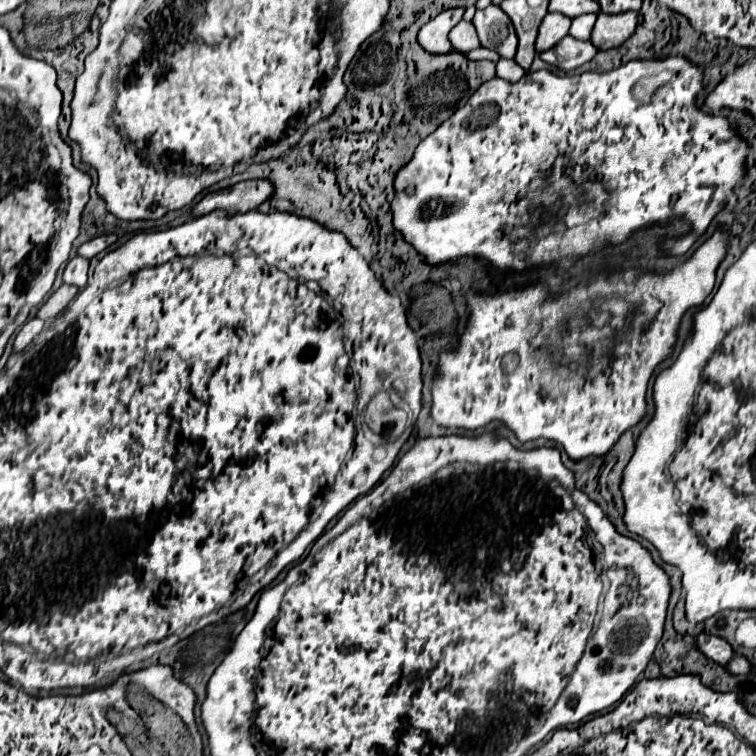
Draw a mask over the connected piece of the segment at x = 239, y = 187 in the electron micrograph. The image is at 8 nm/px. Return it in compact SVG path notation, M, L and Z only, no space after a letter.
M266 179L242 181L228 189L220 189L220 191L204 195L204 199L200 203L196 203L196 207L192 209L190 217L206 215L216 209L222 209L228 215L246 213L248 209L256 209L262 201L266 201L272 195L272 191L274 189L272 189L270 181L266 181Z

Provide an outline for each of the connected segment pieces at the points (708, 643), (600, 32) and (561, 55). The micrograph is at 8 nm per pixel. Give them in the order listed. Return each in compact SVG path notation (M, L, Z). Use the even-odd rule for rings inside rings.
M700 633L698 635L698 649L712 661L716 661L718 665L728 665L732 659L734 659L734 649L730 647L730 643L722 637L716 637L716 635L706 635L706 633Z
M600 13L590 41L598 49L612 49L622 45L634 33L636 17L638 13L620 13L620 15Z
M566 37L552 49L540 53L540 59L544 59L550 65L556 65L564 71L572 71L586 61L590 61L598 49L590 41L578 41L576 37Z

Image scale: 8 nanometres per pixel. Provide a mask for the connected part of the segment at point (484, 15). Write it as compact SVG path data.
M498 5L478 9L472 23L478 31L482 47L496 51L504 59L514 59L518 37L510 17Z

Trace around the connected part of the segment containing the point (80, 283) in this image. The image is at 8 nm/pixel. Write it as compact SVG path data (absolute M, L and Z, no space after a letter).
M82 257L70 259L64 267L64 283L70 283L82 289L86 285L86 279L88 279L88 261Z

